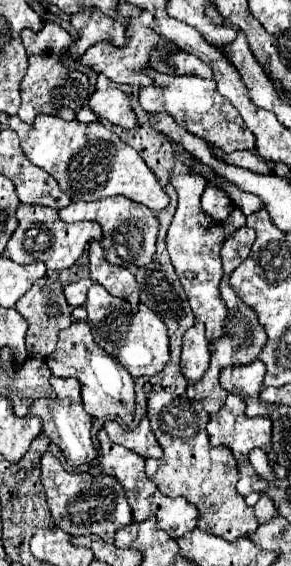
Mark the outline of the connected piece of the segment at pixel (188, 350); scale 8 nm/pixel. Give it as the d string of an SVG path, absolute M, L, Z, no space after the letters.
M193 324L183 336L181 352L181 372L189 382L201 380L209 368L209 342L205 338L203 324Z

